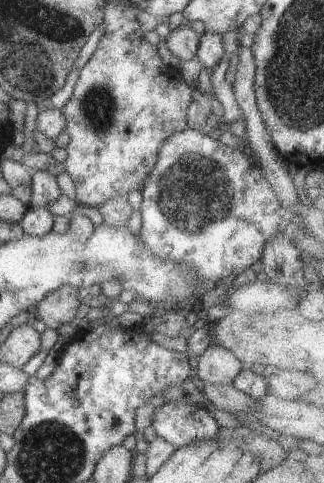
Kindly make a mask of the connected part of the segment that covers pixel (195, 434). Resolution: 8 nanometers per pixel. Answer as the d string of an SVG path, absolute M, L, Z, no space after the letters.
M167 401L154 408L150 422L157 437L169 442L174 450L213 439L220 430L201 405L189 406L183 402Z

